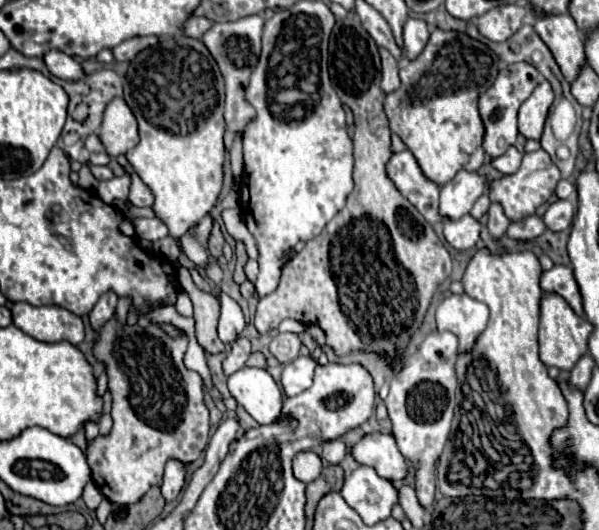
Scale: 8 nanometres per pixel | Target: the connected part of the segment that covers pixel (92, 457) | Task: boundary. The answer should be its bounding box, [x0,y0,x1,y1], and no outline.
[87,317,209,505]

